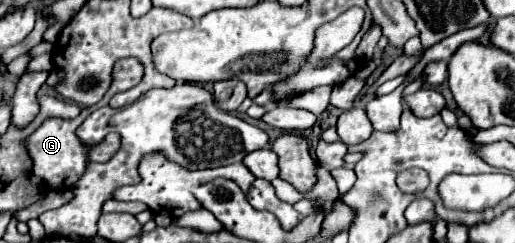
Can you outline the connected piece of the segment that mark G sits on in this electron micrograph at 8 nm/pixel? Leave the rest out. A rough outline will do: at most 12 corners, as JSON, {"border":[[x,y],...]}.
{"border":[[46,119],[24,139],[32,173],[50,189],[70,189],[86,161],[106,161],[120,148],[108,134],[86,149],[76,129],[74,119]]}

